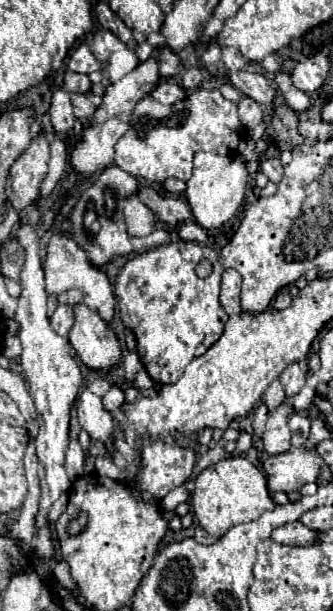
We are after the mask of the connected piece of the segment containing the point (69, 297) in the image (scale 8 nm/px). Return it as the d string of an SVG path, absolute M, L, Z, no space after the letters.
M66 290L66 292L62 292L58 296L58 304L70 304L70 306L74 306L74 304L82 302L82 296L84 294L80 290Z

